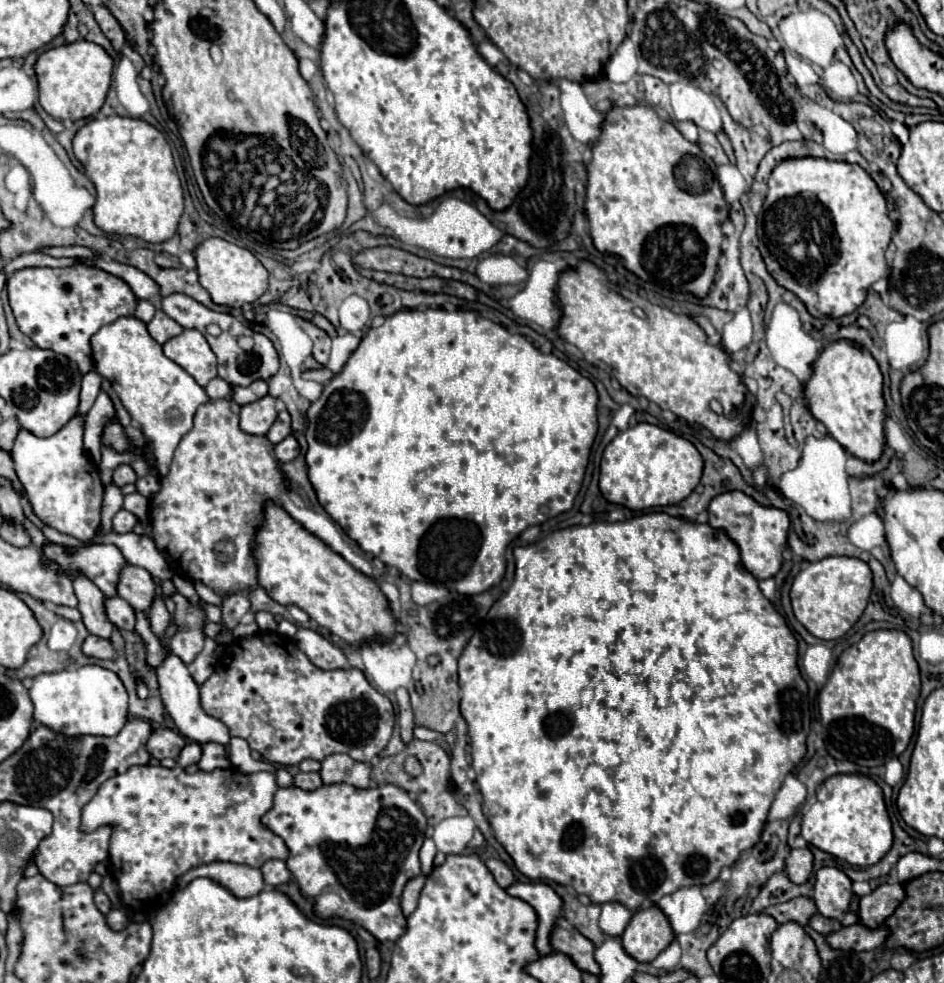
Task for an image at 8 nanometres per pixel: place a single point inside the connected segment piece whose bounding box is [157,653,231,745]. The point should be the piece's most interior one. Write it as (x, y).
(179, 692)

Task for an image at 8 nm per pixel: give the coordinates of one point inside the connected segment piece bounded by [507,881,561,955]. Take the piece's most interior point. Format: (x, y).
(547, 904)

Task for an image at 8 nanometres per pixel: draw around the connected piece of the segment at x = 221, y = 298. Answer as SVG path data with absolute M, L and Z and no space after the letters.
M209 237L193 251L193 255L197 261L199 285L209 291L213 303L217 305L225 305L231 309L243 307L245 303L255 303L267 291L269 273L247 249L241 249L219 237Z

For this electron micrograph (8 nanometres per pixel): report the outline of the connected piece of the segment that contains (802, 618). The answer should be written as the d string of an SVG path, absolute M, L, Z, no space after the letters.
M825 557L809 563L793 581L791 607L797 621L819 639L843 637L861 617L871 593L871 569L861 559Z

